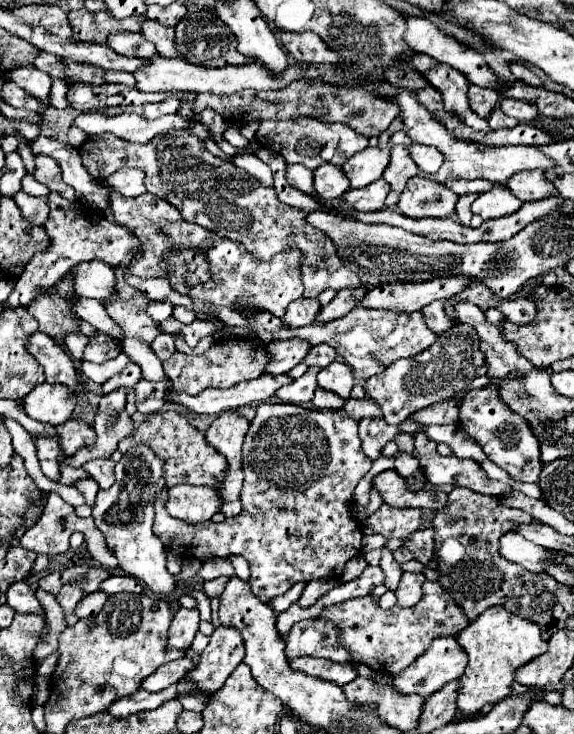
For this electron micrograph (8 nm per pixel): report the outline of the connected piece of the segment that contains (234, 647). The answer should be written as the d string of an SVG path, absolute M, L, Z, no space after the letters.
M215 628L209 646L201 652L199 664L189 672L187 680L205 696L223 688L229 674L243 662L243 640L235 628Z

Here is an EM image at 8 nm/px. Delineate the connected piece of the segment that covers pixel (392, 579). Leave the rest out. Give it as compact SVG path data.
M383 548L383 558L381 558L381 564L379 564L379 566L381 566L383 572L385 572L385 586L387 586L389 590L395 590L397 584L399 584L399 580L401 580L403 570L401 570L401 566L393 560L393 554L391 554L389 550L385 550L385 548Z

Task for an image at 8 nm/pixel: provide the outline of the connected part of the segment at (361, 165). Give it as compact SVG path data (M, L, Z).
M365 148L353 154L343 170L351 182L351 188L363 188L379 180L389 166L391 150L389 148Z

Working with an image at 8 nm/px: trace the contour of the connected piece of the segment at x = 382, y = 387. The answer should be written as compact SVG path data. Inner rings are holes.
M455 324L451 330L443 332L437 342L411 358L401 358L393 362L385 372L371 376L365 382L367 396L379 404L387 424L401 424L413 412L437 404L441 400L453 400L457 392L465 390L477 376L485 376L485 354L479 348L477 332L469 324Z

